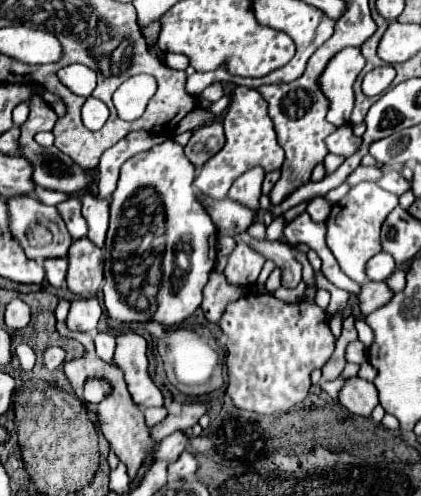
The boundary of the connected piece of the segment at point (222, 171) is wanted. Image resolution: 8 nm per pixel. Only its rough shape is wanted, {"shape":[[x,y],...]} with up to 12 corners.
{"shape":[[236,88],[224,148],[200,168],[196,190],[224,200],[250,166],[280,168],[268,106]]}

